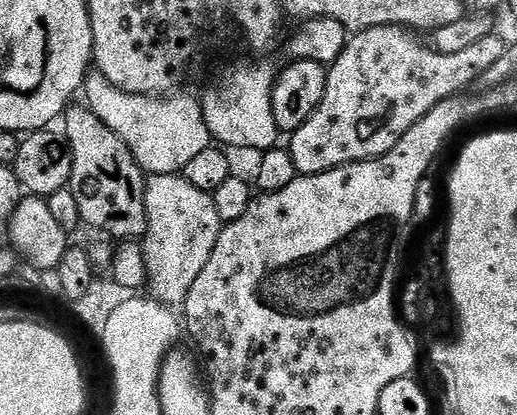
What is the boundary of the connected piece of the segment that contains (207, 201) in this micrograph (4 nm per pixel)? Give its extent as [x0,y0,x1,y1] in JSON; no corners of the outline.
[140,174,224,305]

